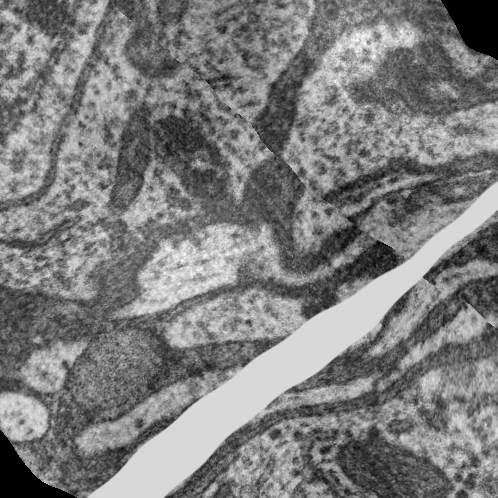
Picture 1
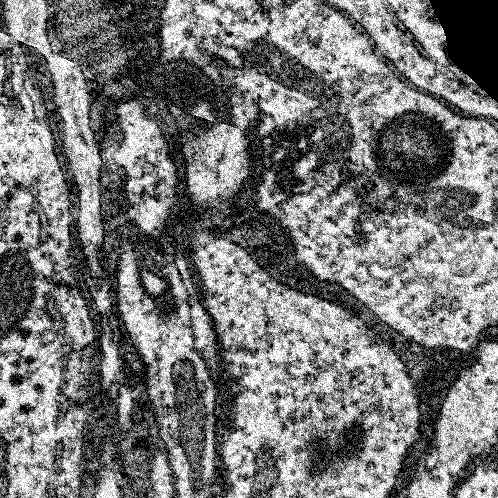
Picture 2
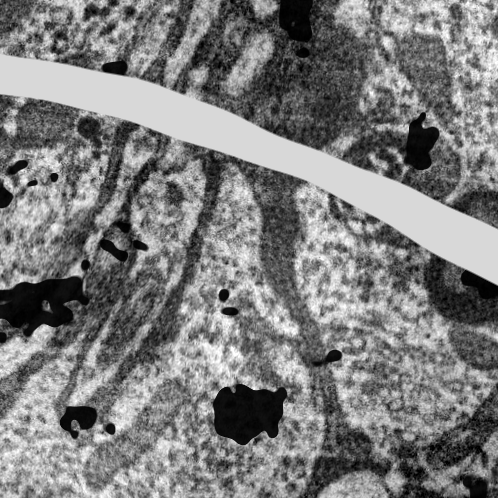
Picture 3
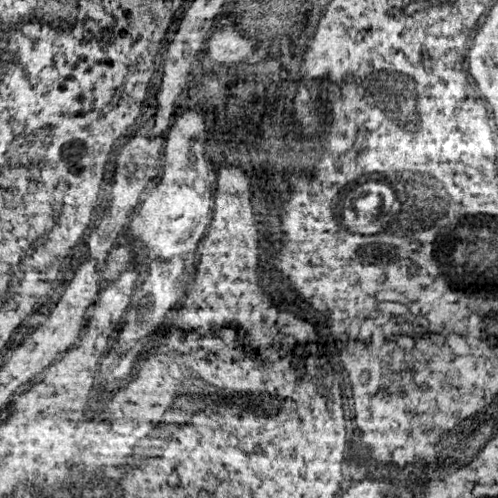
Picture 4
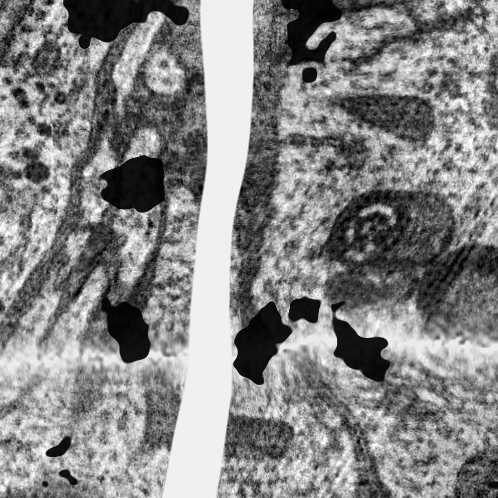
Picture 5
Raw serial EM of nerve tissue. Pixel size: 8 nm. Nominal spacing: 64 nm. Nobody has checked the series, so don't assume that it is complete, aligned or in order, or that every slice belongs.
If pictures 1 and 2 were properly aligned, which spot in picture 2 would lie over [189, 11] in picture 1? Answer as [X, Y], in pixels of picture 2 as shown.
[435, 224]

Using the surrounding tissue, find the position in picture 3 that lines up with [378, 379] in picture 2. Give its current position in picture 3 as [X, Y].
[293, 421]

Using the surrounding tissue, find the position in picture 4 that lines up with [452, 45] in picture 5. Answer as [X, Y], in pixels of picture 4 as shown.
[426, 23]

